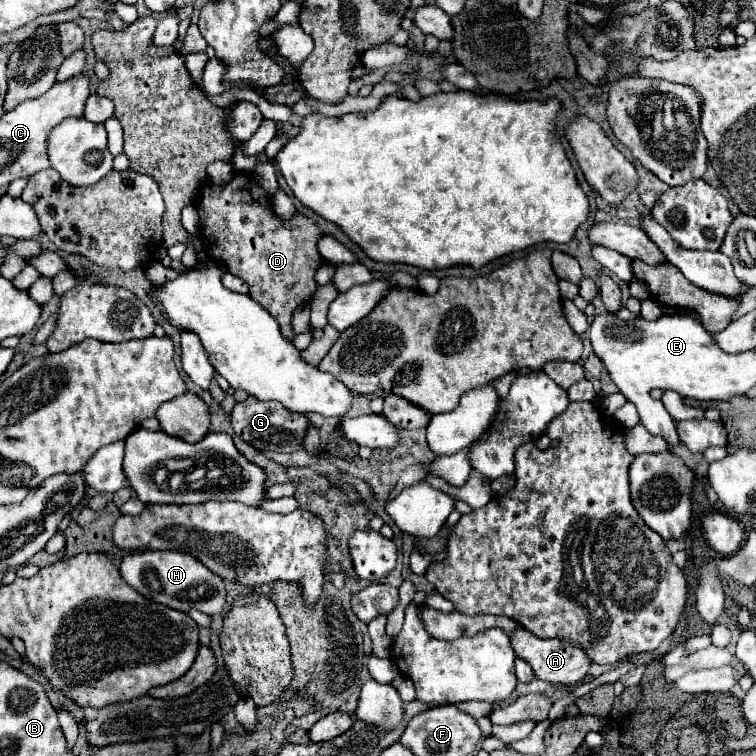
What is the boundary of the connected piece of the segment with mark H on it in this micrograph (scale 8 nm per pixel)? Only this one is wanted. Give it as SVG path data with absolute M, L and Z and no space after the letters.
M144 550L126 554L120 564L120 576L142 596L180 612L196 608L204 614L218 614L226 604L222 578L218 578L218 574L212 570L206 570L198 558L190 558L190 554L178 554L176 550Z

